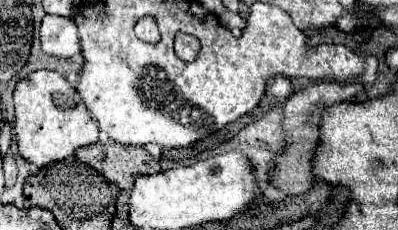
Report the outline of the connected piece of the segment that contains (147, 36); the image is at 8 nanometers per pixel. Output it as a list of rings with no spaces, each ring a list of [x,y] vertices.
[[[142,18],[138,22],[138,38],[144,42],[160,42],[160,32],[156,22],[152,22],[152,18]]]

